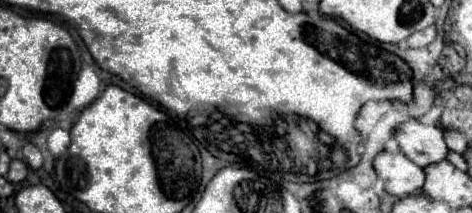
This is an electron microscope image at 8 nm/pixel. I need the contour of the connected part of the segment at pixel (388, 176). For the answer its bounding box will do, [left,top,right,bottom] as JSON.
[374,151,424,197]

